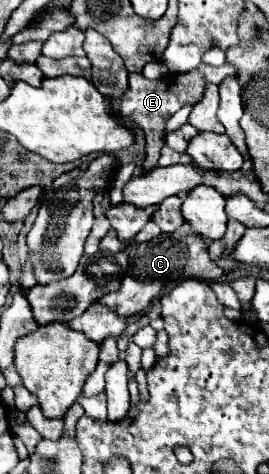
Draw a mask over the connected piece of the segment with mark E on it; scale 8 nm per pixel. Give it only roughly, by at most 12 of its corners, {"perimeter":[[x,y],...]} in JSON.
{"perimeter":[[199,65],[149,81],[129,75],[121,117],[145,131],[143,169],[157,167],[165,123],[207,83],[239,71]]}

